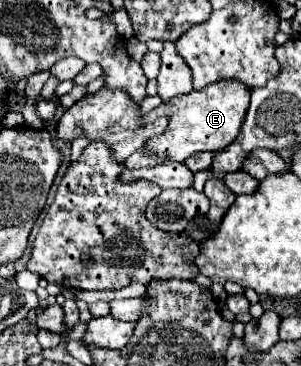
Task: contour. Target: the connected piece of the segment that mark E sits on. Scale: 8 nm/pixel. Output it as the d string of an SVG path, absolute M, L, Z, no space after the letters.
M221 81L221 85L209 85L209 89L173 97L173 101L159 105L157 109L153 109L143 117L143 125L147 125L149 119L159 119L159 117L169 119L167 129L145 143L147 151L161 159L183 163L187 157L195 153L201 151L215 153L225 149L225 145L233 143L237 137L237 129L245 119L245 109L249 109L249 97L251 91L245 89L245 85L237 85L237 81Z

